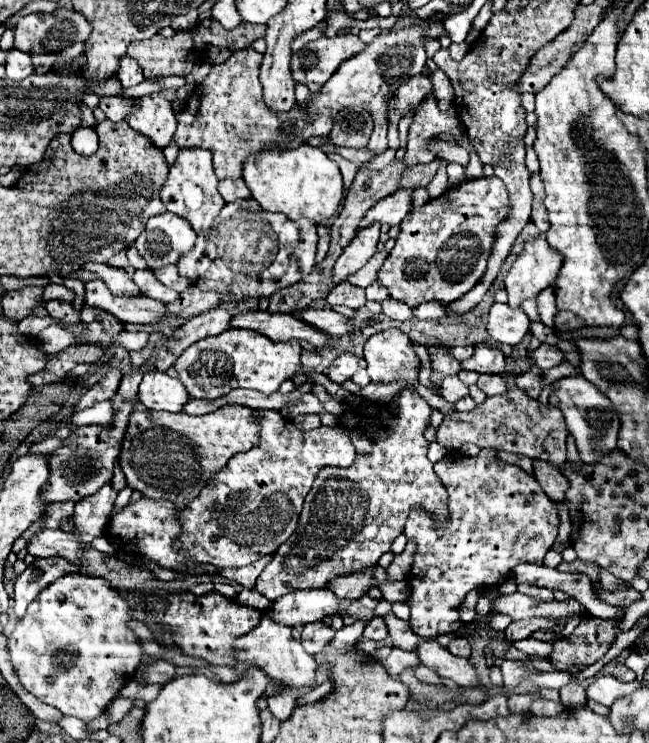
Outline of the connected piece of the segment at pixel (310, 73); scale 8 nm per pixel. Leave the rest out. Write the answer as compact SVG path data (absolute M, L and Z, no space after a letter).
M336 35L336 37L320 37L306 43L300 51L292 53L290 71L294 83L318 83L324 85L342 61L350 59L358 51L362 51L364 43L358 35Z

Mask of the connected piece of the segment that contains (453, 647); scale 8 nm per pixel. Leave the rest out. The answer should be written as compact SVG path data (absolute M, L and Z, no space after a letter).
M458 637L458 639L452 639L450 645L448 645L448 651L452 655L458 655L458 657L464 657L468 659L470 657L470 641L466 637Z

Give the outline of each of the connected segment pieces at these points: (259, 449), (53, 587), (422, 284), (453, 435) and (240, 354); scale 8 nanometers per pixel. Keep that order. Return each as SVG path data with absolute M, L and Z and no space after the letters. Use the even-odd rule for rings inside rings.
M254 411L252 417L260 425L260 441L254 449L234 455L226 467L222 467L208 485L200 491L200 495L190 501L190 505L180 513L182 533L174 541L174 549L182 549L186 557L196 563L214 565L218 569L224 567L244 567L252 565L264 555L272 555L296 529L298 517L302 511L304 497L308 495L318 471L326 465L346 467L352 465L356 457L356 449L350 441L348 429L336 427L318 427L314 431L300 431L292 421L284 419L278 411Z
M68 573L56 579L28 605L26 615L8 639L12 665L20 677L22 687L64 715L78 717L86 723L96 719L106 711L110 701L118 697L120 689L134 679L136 667L140 665L142 645L138 643L134 631L128 627L130 615L134 615L130 603L122 599L114 589L108 589L106 581L100 577Z
M494 175L468 179L438 199L414 207L400 223L402 231L396 239L396 247L378 271L378 283L388 289L392 299L408 307L428 301L442 305L456 301L482 277L494 243L494 229L498 221L506 217L506 201L506 187Z
M512 389L512 391L498 395L498 397L486 397L486 401L480 403L470 413L446 415L442 425L438 427L436 435L438 435L438 443L444 445L448 451L456 451L464 443L474 443L478 447L492 447L498 451L510 451L510 453L524 455L530 459L540 459L540 461L546 461L558 469L562 469L562 465L566 463L566 437L568 437L568 433L566 433L566 425L562 423L560 409L554 409L552 405L542 405L536 399L530 401L530 399L526 399L526 393L518 393L518 389Z
M226 329L216 337L206 337L194 345L190 345L174 363L174 369L180 375L180 381L188 389L190 397L194 397L194 387L204 387L204 381L214 377L216 387L252 387L266 395L278 391L280 383L292 379L300 369L300 353L302 347L298 341L274 343L268 337L262 337L254 331L244 329Z

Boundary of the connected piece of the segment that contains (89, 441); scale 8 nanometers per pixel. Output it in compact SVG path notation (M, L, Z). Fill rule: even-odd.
M124 401L118 411L114 411L112 419L106 425L86 425L78 427L62 441L62 445L50 453L48 469L50 477L40 489L40 499L44 503L62 503L62 501L82 501L94 495L100 487L112 481L114 463L120 453L120 445L128 427L128 417L132 413L132 403Z

